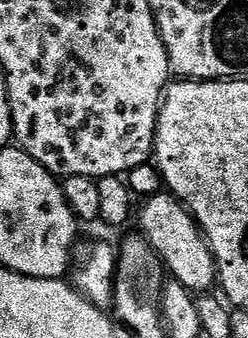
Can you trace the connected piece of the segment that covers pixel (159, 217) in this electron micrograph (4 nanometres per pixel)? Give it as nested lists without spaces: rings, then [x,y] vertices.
[[[170,192],[152,194],[144,202],[147,203],[137,210],[138,233],[155,249],[155,254],[163,262],[166,273],[174,281],[181,283],[186,290],[190,290],[192,295],[199,296],[210,291],[217,282],[215,257],[212,256],[207,239],[203,237],[203,232],[195,223],[191,211]]]

